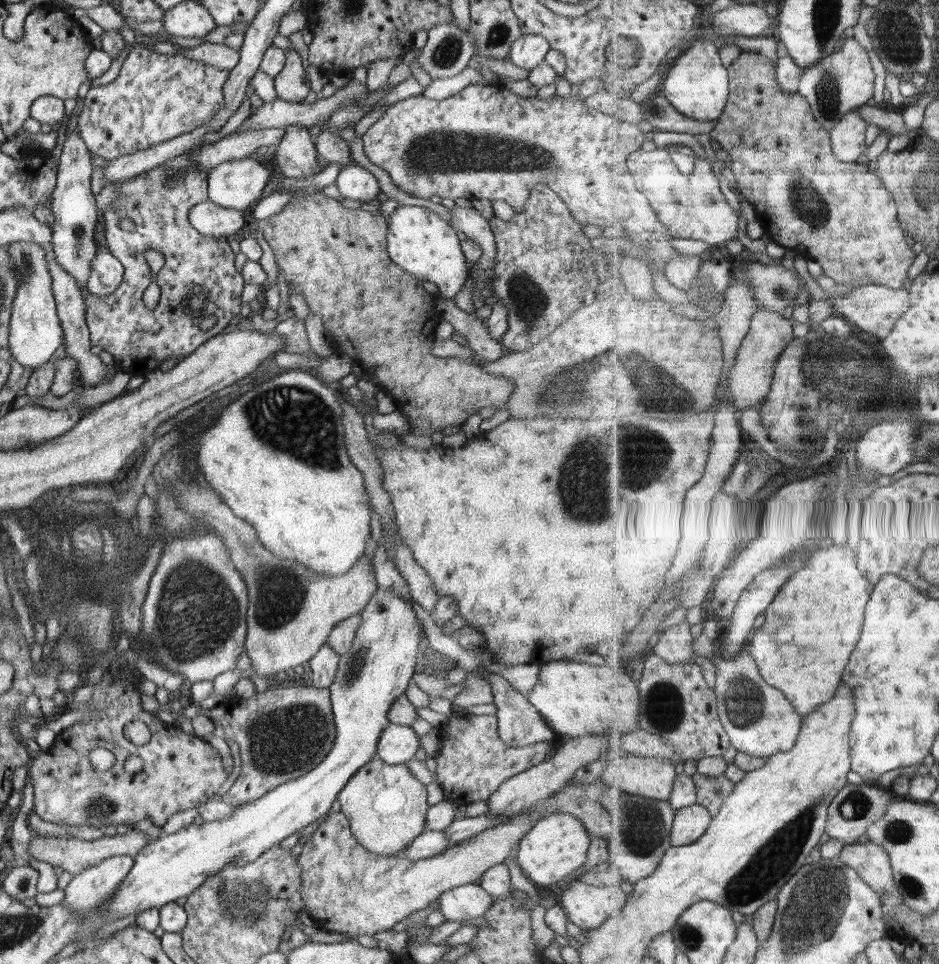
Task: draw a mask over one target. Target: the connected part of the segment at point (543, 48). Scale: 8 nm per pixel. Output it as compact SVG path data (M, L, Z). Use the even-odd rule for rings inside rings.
M522 35L512 43L509 56L512 63L527 71L536 68L545 60L546 53L551 49L547 38L542 35Z

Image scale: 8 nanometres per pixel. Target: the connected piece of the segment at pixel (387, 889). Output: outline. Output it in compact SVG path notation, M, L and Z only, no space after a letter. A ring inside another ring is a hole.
M330 812L318 829L303 841L302 853L298 856L301 866L301 895L304 910L321 930L338 932L346 936L345 941L356 941L360 934L373 934L392 929L392 926L405 920L413 912L424 910L434 904L437 898L447 890L458 885L478 883L481 876L493 866L503 863L510 852L516 848L520 840L540 820L532 814L520 814L510 821L504 821L490 830L484 830L477 836L453 845L430 858L417 861L408 857L384 857L363 848L352 835L350 825L342 812Z

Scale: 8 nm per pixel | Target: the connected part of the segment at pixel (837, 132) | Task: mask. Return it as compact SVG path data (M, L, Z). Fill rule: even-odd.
M860 109L848 113L834 130L829 130L836 154L846 162L866 160L871 148L868 142L870 127L871 122L861 115Z

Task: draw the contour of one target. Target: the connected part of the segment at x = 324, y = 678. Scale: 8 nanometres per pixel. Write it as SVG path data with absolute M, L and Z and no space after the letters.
M326 644L318 649L318 652L309 660L311 676L308 683L316 688L329 688L334 682L338 672L340 657L337 650Z

